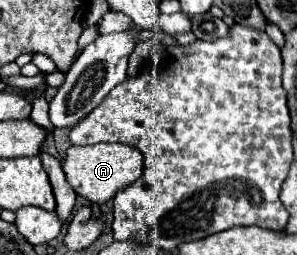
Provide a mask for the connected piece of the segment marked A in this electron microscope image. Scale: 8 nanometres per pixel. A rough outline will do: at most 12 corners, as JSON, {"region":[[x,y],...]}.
{"region":[[123,143],[73,145],[63,171],[73,191],[105,203],[143,175]]}

